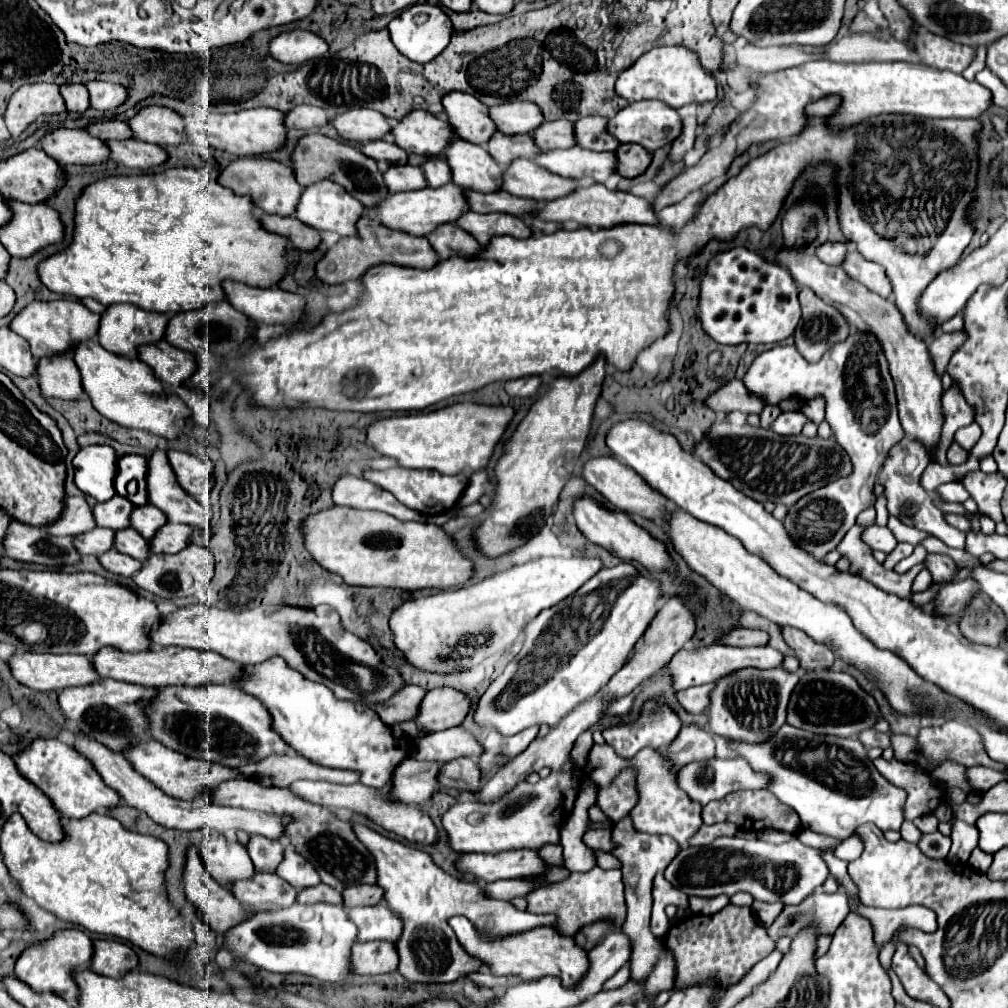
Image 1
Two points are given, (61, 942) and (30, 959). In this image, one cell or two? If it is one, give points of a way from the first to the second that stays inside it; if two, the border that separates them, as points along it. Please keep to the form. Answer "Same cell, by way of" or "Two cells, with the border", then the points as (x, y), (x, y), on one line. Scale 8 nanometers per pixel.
Same cell, by way of (49, 955)

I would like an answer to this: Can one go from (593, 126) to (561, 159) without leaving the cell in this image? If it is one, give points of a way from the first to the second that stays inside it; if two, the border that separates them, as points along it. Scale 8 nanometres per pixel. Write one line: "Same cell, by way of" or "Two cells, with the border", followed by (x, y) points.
Two cells, with the border (577, 145), (595, 152), (614, 151)

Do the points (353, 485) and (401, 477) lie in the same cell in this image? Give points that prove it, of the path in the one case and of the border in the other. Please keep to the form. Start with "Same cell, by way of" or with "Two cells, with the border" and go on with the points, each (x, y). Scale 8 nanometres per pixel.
Two cells, with the border (363, 478), (388, 490), (401, 504), (411, 508), (411, 510), (420, 512), (426, 519)

